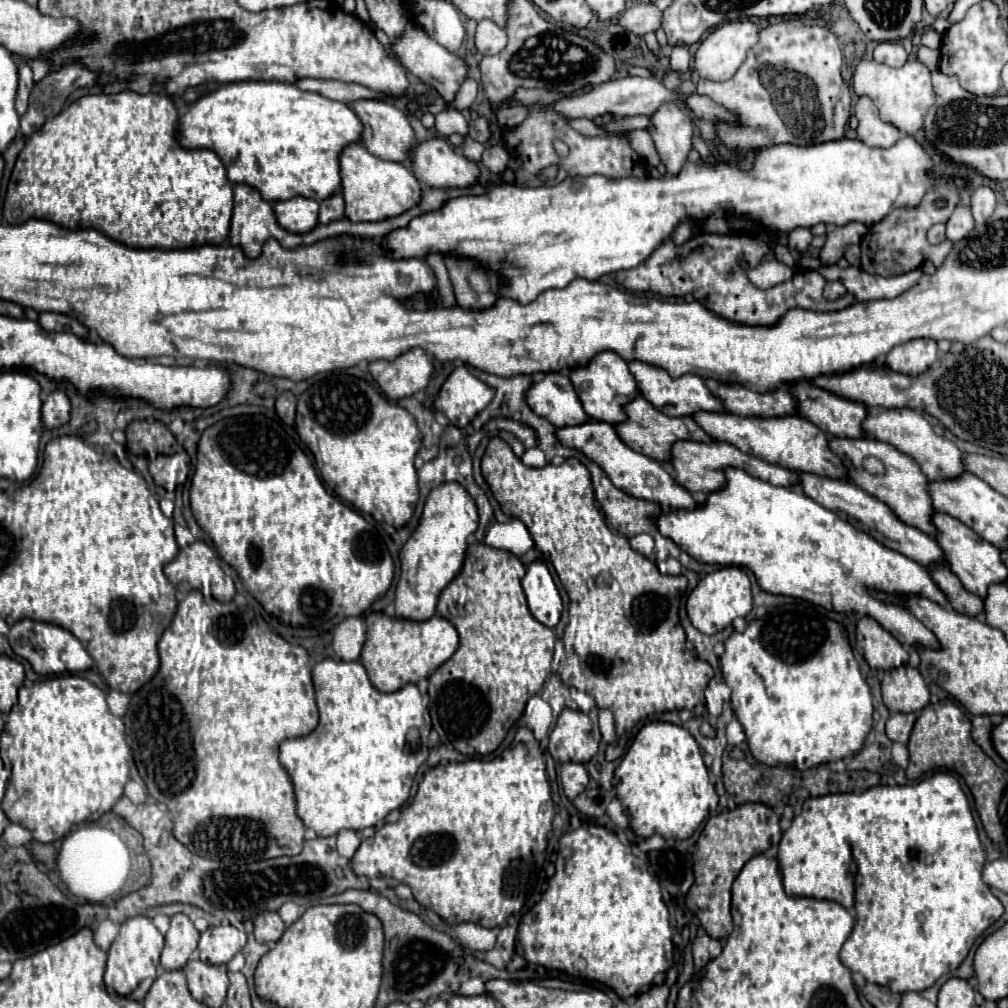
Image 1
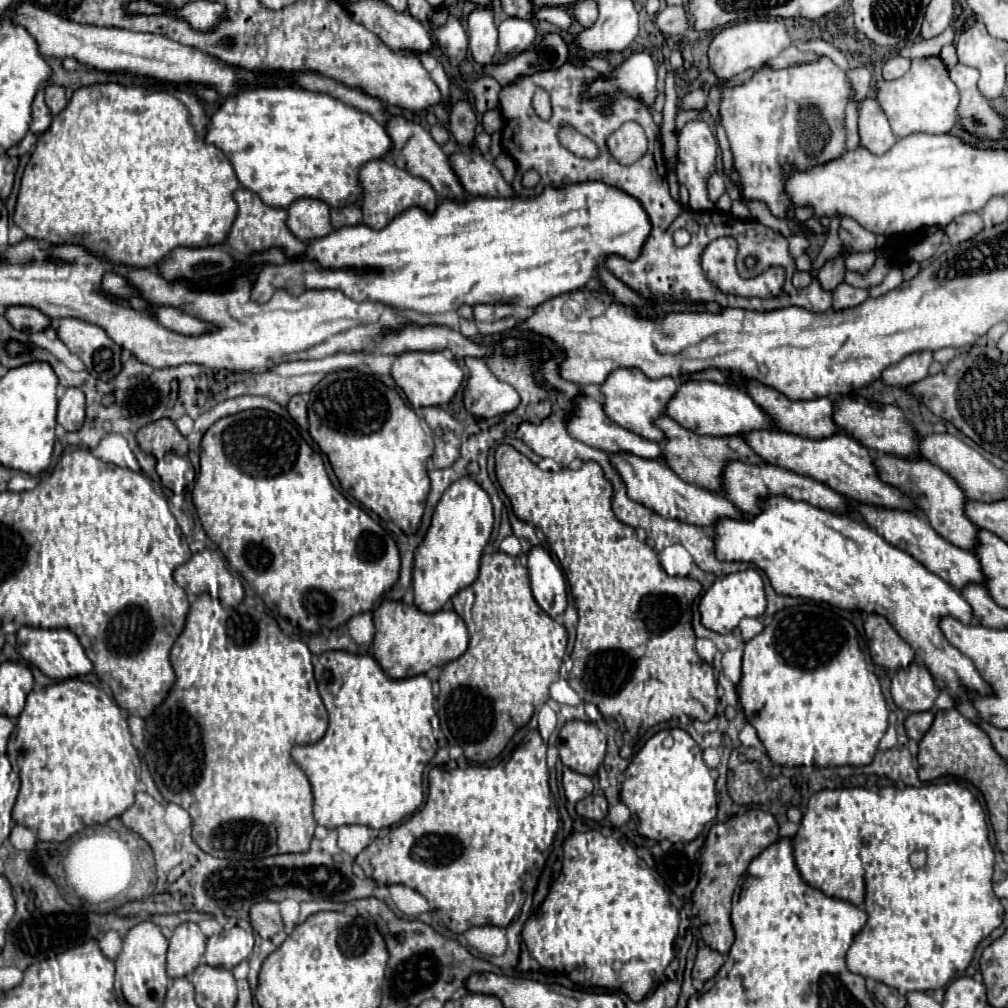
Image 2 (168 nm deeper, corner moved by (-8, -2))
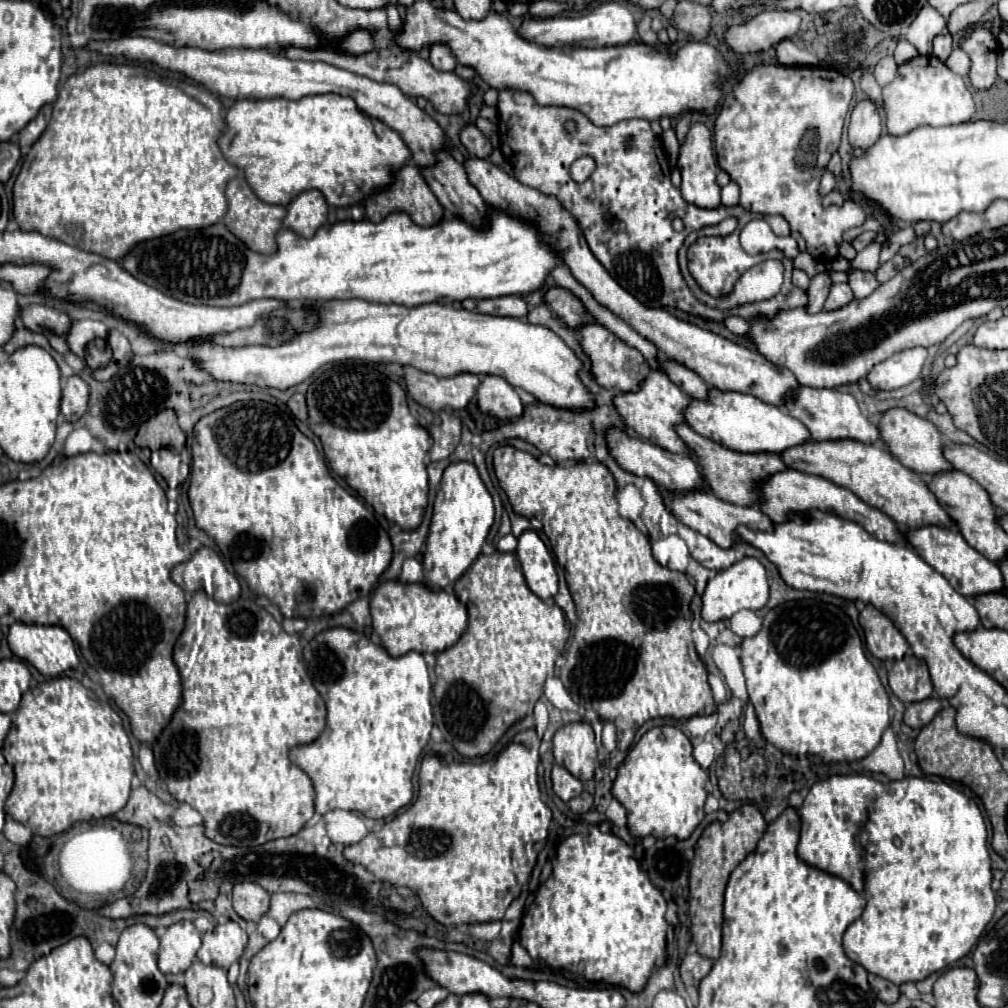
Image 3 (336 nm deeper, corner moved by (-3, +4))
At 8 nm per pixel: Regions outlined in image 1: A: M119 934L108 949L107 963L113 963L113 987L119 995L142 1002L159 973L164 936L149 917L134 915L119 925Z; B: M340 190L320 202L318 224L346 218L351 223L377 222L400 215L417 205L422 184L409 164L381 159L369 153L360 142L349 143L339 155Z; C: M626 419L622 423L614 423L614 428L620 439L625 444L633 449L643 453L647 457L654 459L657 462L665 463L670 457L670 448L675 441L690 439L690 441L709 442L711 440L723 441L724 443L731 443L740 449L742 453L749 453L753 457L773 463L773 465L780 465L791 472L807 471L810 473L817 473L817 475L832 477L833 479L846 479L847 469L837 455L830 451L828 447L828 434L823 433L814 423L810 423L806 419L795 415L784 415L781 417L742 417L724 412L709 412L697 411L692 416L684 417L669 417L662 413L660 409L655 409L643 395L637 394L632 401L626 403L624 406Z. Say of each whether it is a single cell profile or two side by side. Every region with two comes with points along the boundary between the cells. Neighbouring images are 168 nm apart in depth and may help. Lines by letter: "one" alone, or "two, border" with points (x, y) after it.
A: one
B: two, border (340, 190), (343, 199), (344, 217)
C: two, border (692, 416), (692, 419), (711, 439)

